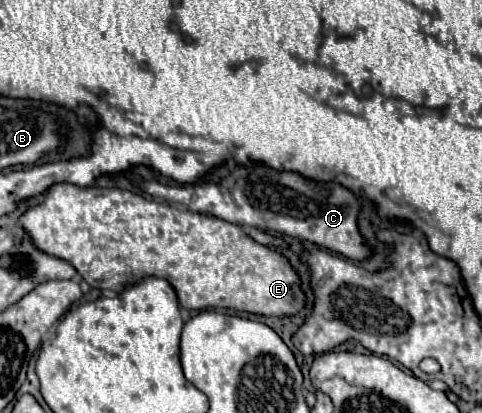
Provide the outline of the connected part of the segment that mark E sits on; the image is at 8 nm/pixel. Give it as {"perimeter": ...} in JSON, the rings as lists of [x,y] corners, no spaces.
{"perimeter":[[[56,183],[46,189],[44,201],[40,205],[34,205],[22,213],[18,223],[26,229],[36,249],[68,261],[72,267],[76,267],[82,279],[96,289],[110,289],[120,293],[130,283],[152,275],[166,279],[174,287],[180,307],[190,311],[220,307],[254,315],[294,315],[304,307],[300,279],[292,271],[288,259],[252,241],[238,225],[210,215],[160,205],[124,189],[82,189],[70,183]]]}

